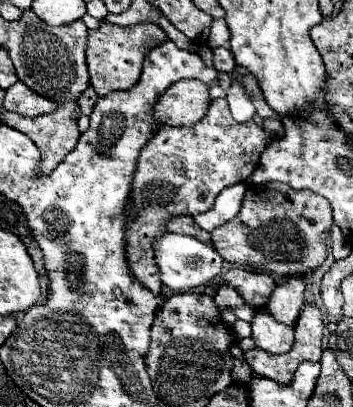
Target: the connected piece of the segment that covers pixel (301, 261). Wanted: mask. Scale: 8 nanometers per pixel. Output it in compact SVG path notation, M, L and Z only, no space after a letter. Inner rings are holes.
M268 182L260 186L248 186L240 212L226 224L214 228L214 248L226 262L252 264L256 268L266 266L278 276L308 274L316 270L326 254L326 234L332 226L332 210L326 198L310 190L294 190L282 182Z

